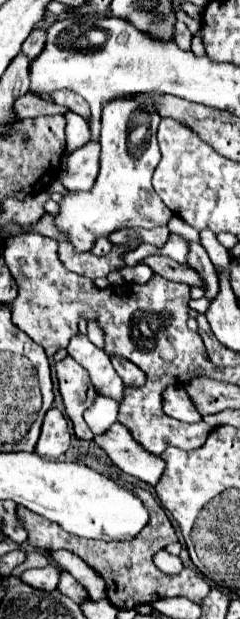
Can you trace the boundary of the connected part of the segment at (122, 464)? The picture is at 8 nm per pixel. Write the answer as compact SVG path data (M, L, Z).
M115 422L103 436L95 436L93 440L125 474L135 476L149 486L155 486L165 472L163 458L147 454L147 450L143 450L143 446L139 446L131 432L119 422Z

